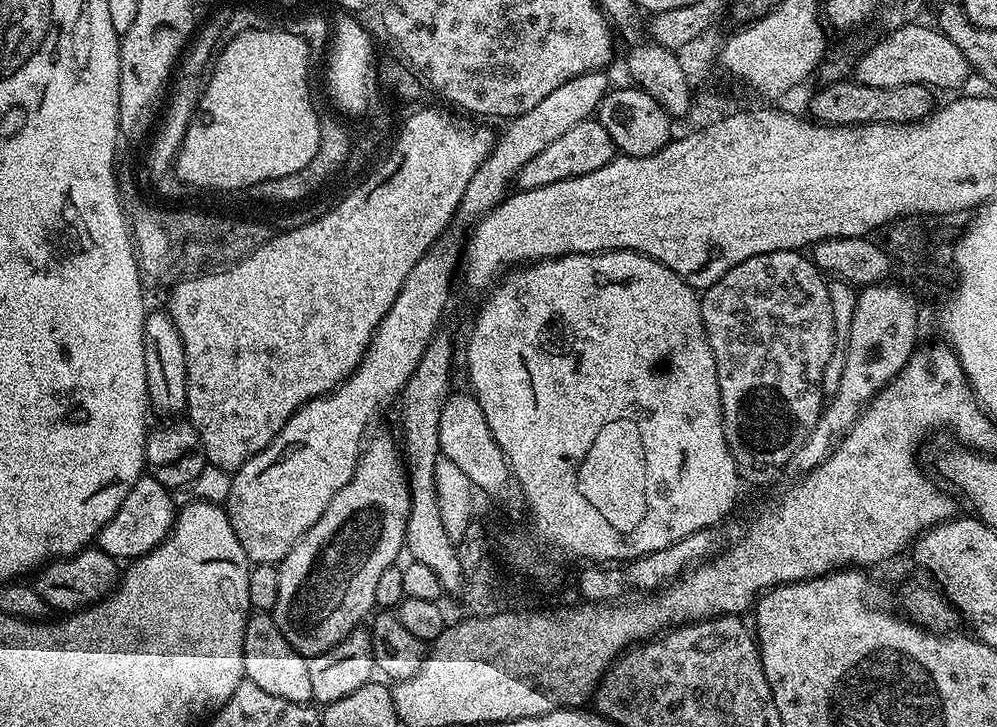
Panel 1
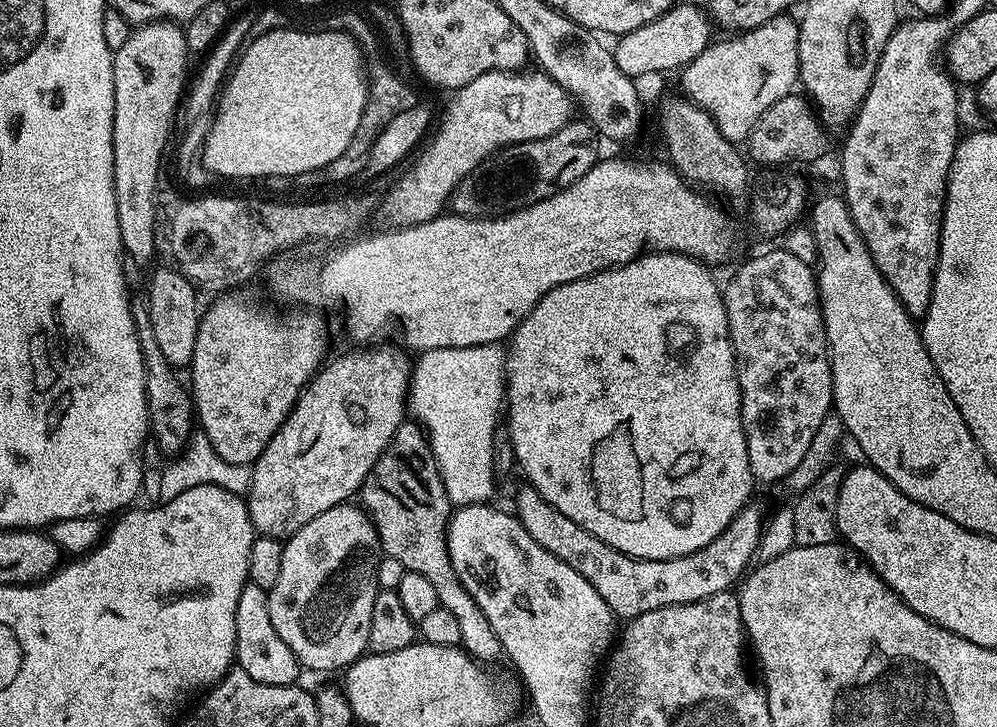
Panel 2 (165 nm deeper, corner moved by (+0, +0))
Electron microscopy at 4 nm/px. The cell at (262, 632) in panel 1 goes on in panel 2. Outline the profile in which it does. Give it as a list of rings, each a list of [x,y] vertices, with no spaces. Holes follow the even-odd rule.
[[[245,583],[242,594],[238,594],[236,613],[234,613],[234,630],[236,631],[235,663],[254,682],[266,682],[270,686],[286,686],[296,684],[302,669],[294,658],[290,646],[282,642],[278,630],[274,630],[274,622],[270,622],[270,606],[268,605],[268,589]]]

